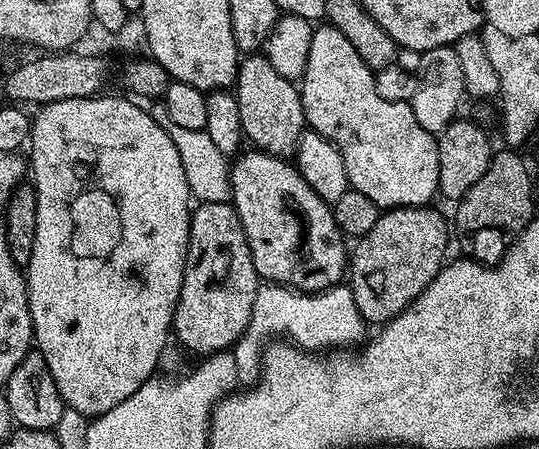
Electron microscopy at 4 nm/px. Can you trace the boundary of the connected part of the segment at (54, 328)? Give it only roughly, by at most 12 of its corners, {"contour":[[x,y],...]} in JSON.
{"contour":[[142,103],[34,113],[33,344],[64,405],[156,375],[193,211]]}

